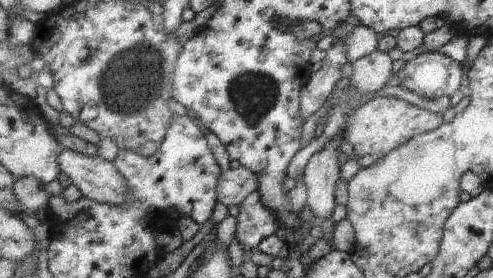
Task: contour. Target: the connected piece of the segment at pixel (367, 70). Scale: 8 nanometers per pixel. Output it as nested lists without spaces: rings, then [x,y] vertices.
[[[376,49],[372,54],[352,64],[351,89],[359,93],[373,94],[385,88],[393,72],[393,60],[389,53]]]

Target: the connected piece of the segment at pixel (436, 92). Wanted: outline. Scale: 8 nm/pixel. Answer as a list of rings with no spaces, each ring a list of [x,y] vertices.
[[[429,51],[407,62],[399,72],[401,85],[426,100],[439,100],[451,97],[461,90],[464,68],[461,63],[450,58],[446,53]]]

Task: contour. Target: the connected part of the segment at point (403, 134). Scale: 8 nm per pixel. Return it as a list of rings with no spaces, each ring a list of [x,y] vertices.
[[[381,96],[361,105],[360,109],[350,116],[344,136],[357,155],[372,156],[379,160],[385,159],[385,156],[398,147],[402,147],[404,143],[410,142],[417,136],[438,130],[442,125],[441,114],[432,114],[427,110],[421,110],[421,108],[393,96]]]

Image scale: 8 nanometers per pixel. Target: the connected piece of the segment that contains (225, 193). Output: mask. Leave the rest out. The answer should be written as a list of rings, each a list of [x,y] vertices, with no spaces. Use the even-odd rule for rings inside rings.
[[[246,167],[225,171],[219,182],[218,202],[226,207],[239,207],[243,200],[259,188],[257,172]]]

